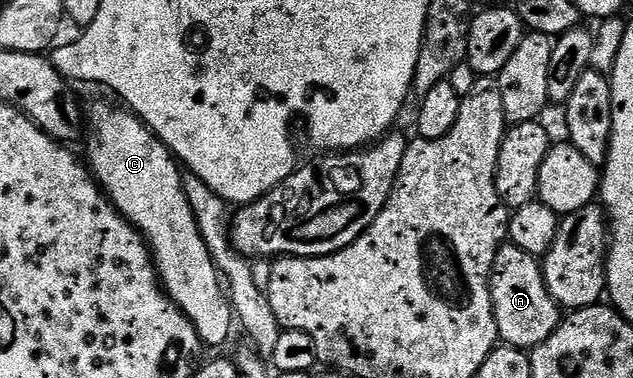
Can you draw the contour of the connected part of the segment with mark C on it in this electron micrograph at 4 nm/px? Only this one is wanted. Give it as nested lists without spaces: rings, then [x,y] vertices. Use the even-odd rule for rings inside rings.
[[[98,104],[88,112],[88,136],[94,141],[87,146],[90,155],[88,167],[95,180],[98,181],[106,197],[114,204],[114,209],[134,225],[146,240],[146,246],[154,257],[154,267],[158,270],[158,278],[162,281],[167,296],[180,311],[190,319],[198,332],[199,338],[207,349],[218,348],[230,336],[230,327],[235,327],[236,317],[231,309],[223,281],[218,268],[208,254],[208,246],[204,246],[204,238],[200,238],[200,230],[196,226],[196,218],[192,214],[192,206],[188,206],[188,198],[182,185],[183,169],[173,152],[125,107],[113,108],[110,104]]]

